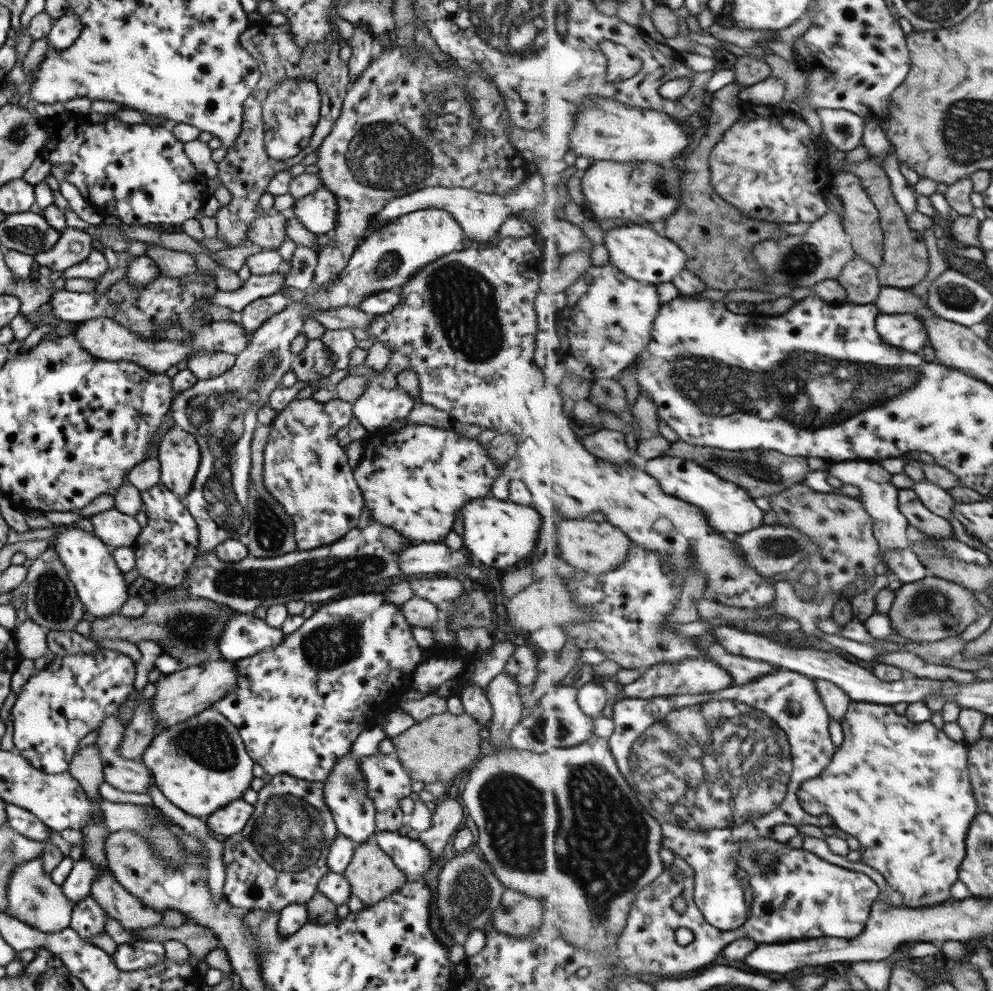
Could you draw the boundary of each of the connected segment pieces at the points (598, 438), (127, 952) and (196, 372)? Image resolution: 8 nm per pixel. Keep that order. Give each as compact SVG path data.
M600 428L597 432L579 439L589 452L601 457L601 460L607 460L619 466L631 464L629 446L625 441L625 434L621 432Z
M136 940L115 946L115 953L110 959L119 970L131 972L161 962L164 950L159 942Z
M203 350L201 353L193 353L186 364L187 370L196 380L205 380L224 374L233 367L234 361L235 355L223 352L207 353Z

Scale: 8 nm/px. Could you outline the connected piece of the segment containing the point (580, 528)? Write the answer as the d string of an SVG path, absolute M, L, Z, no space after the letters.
M561 518L554 524L554 520L543 520L545 531L553 531L557 526L560 558L571 566L590 572L591 574L605 574L619 568L630 555L632 539L628 533L607 521L598 523L591 520Z

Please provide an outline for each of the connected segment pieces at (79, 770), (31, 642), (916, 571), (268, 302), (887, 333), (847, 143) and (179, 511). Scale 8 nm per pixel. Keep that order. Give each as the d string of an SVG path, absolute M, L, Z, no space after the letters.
M91 743L75 752L66 772L81 785L88 799L97 804L96 800L100 797L97 786L103 783L103 773L96 744Z
M26 616L25 621L13 628L17 652L22 658L35 660L47 652L47 631L38 624L31 622Z
M889 549L884 554L884 562L894 572L899 584L917 582L929 576L929 570L911 549Z
M280 292L273 293L265 298L252 300L238 313L241 315L241 329L245 334L252 334L266 318L283 310L288 301Z
M915 313L881 314L876 320L877 332L891 346L921 354L929 344L929 334L923 322Z
M820 108L817 114L829 146L847 152L864 145L864 128L868 124L864 117L843 108Z
M160 482L151 488L141 490L140 497L145 506L147 520L132 542L134 552L134 572L151 582L175 587L182 583L186 570L197 554L198 528L184 503Z

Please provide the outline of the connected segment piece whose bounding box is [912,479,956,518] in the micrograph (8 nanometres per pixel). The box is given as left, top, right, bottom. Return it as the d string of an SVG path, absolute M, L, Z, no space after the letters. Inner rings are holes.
M928 479L915 482L912 489L919 495L923 506L927 506L929 510L943 518L954 517L953 507L956 502L947 489Z

